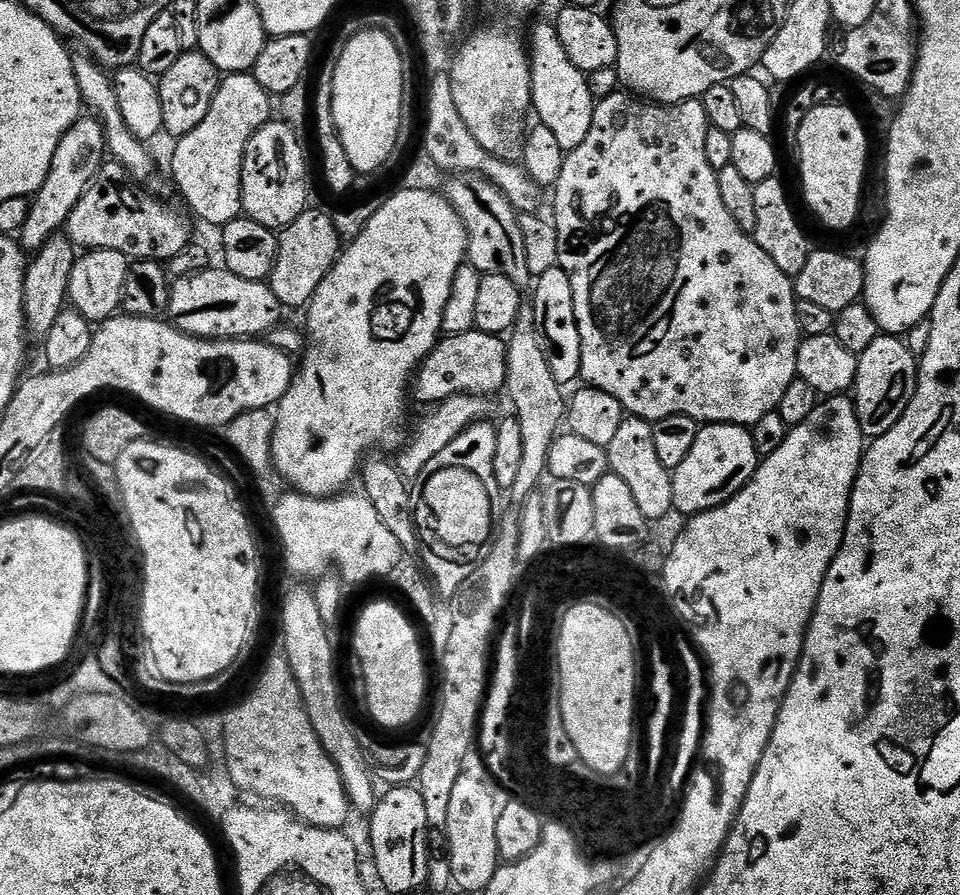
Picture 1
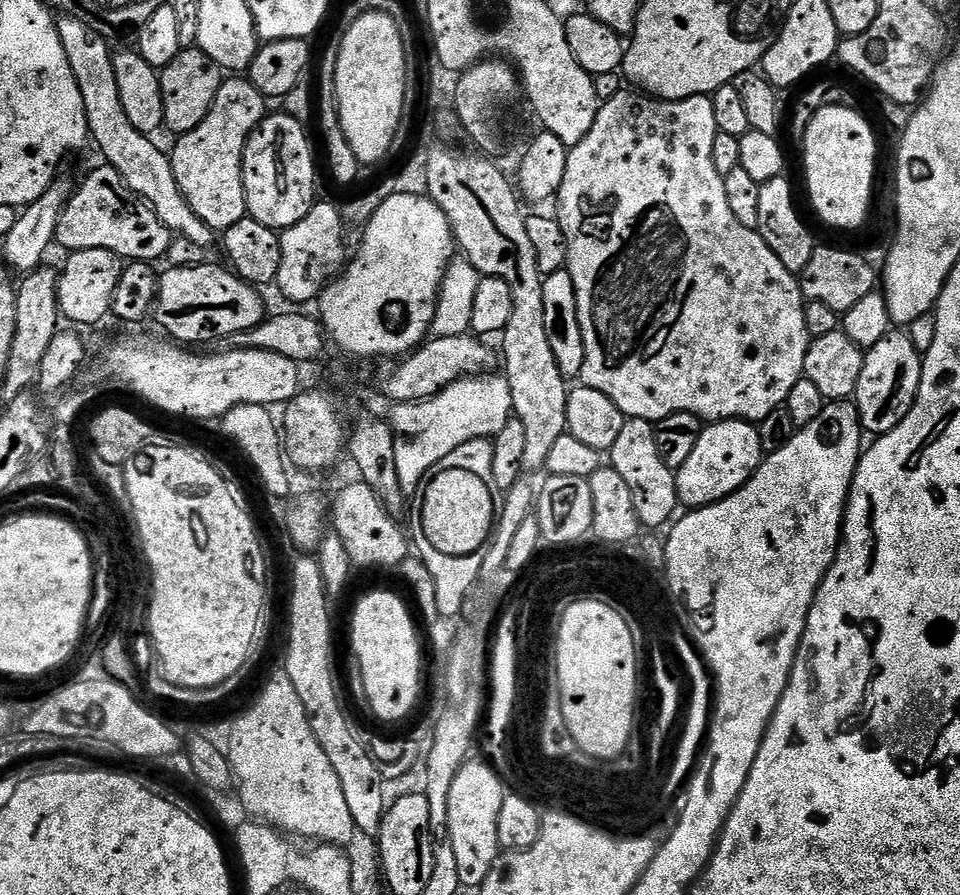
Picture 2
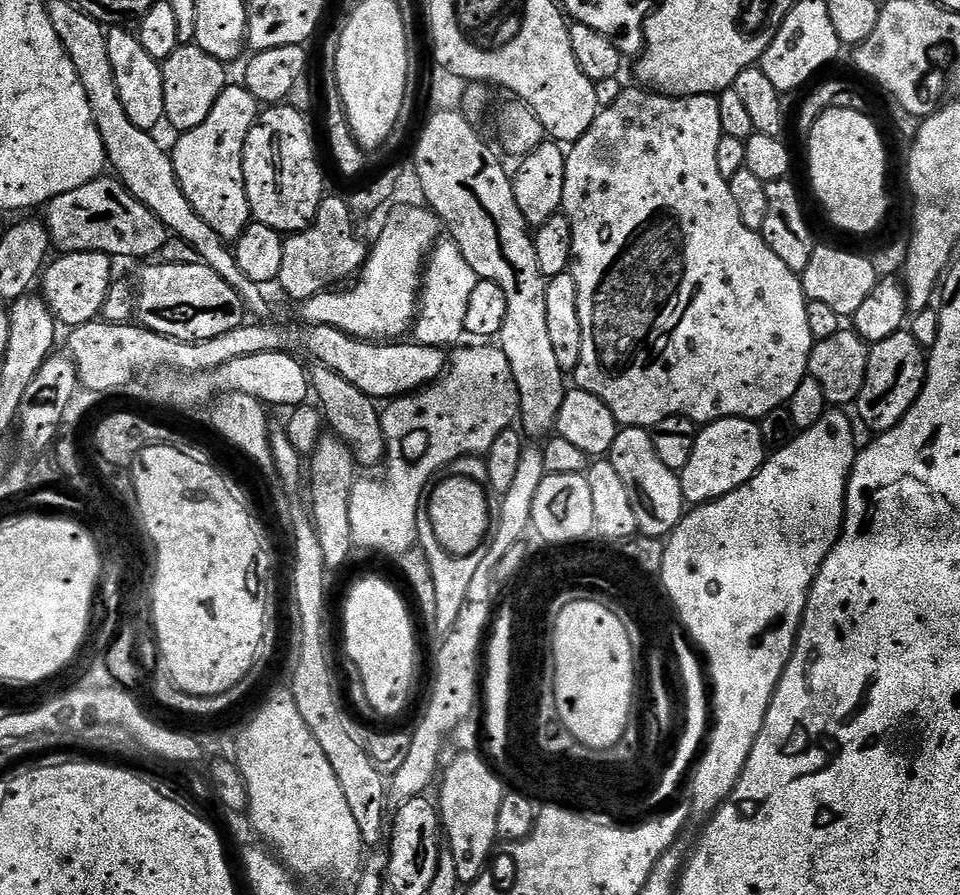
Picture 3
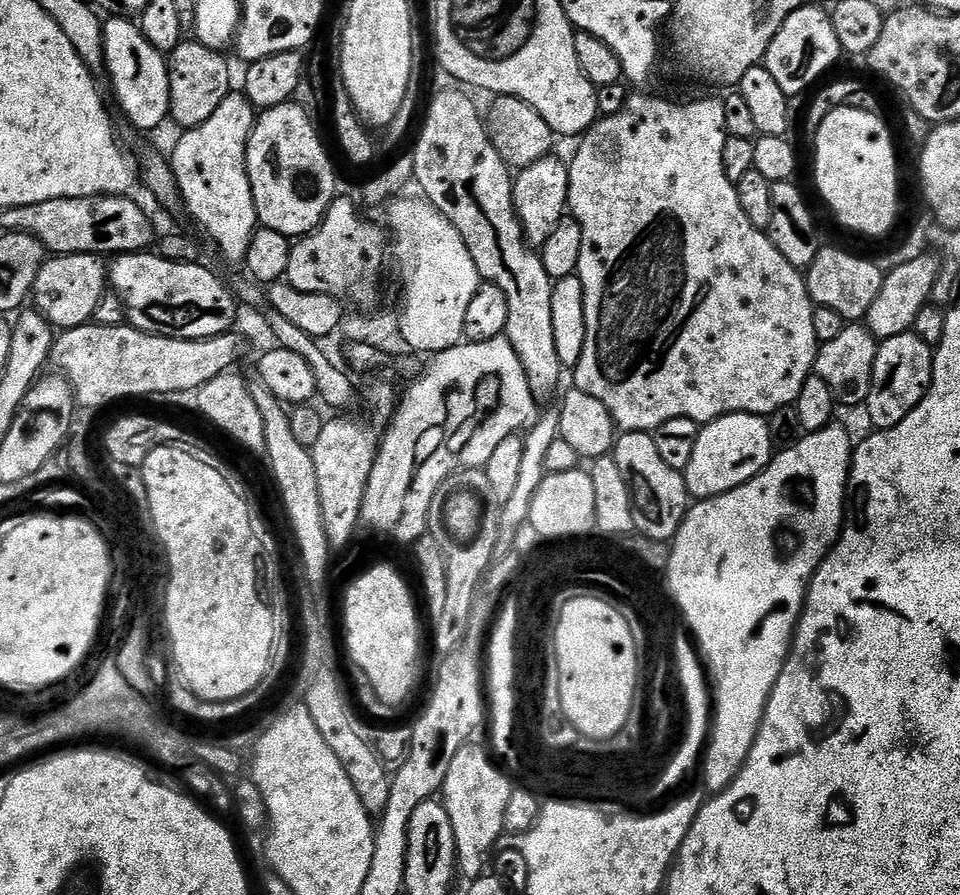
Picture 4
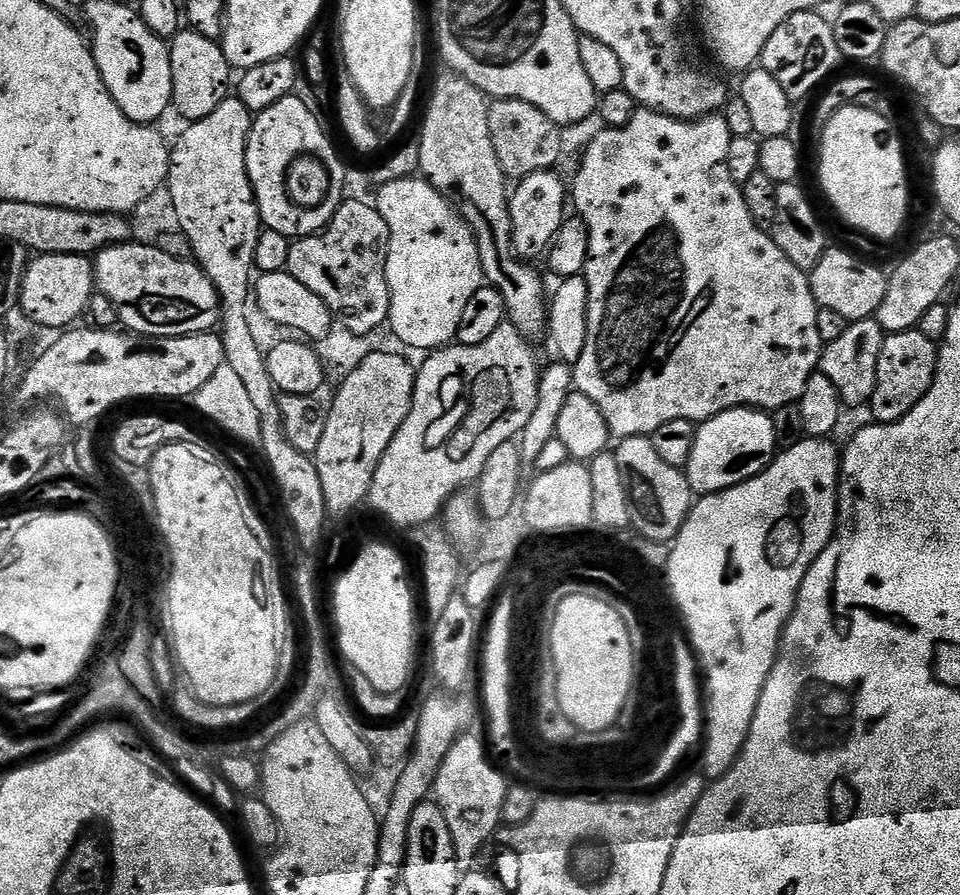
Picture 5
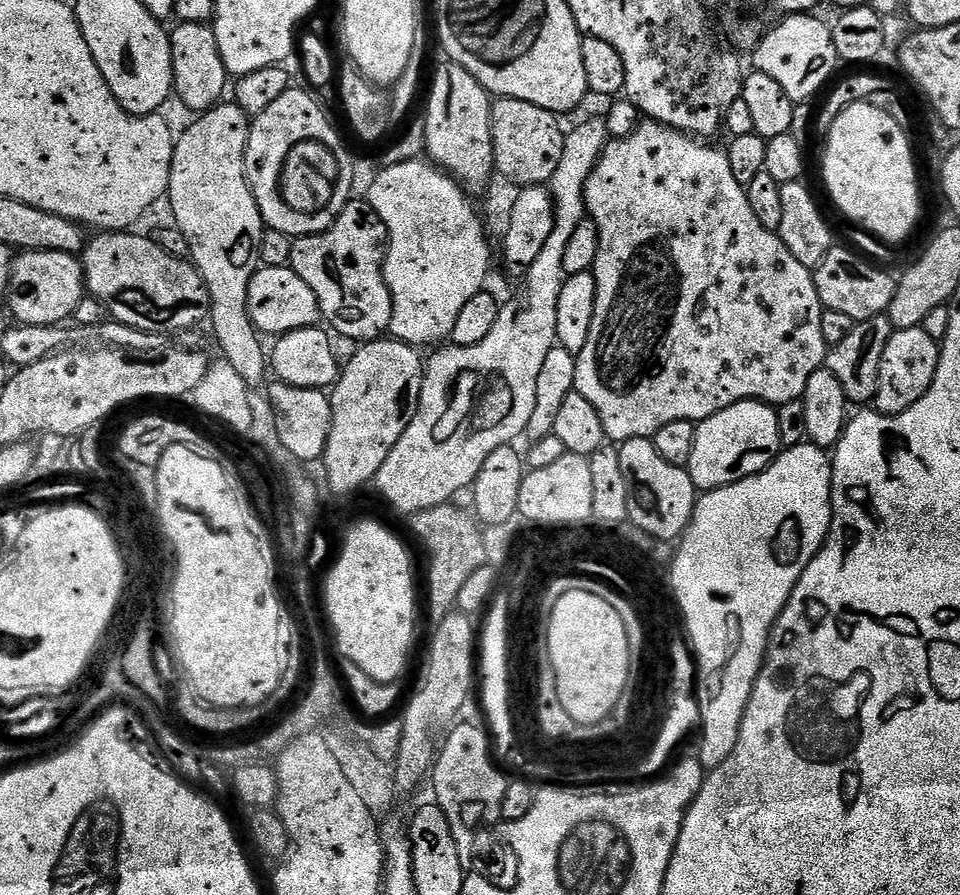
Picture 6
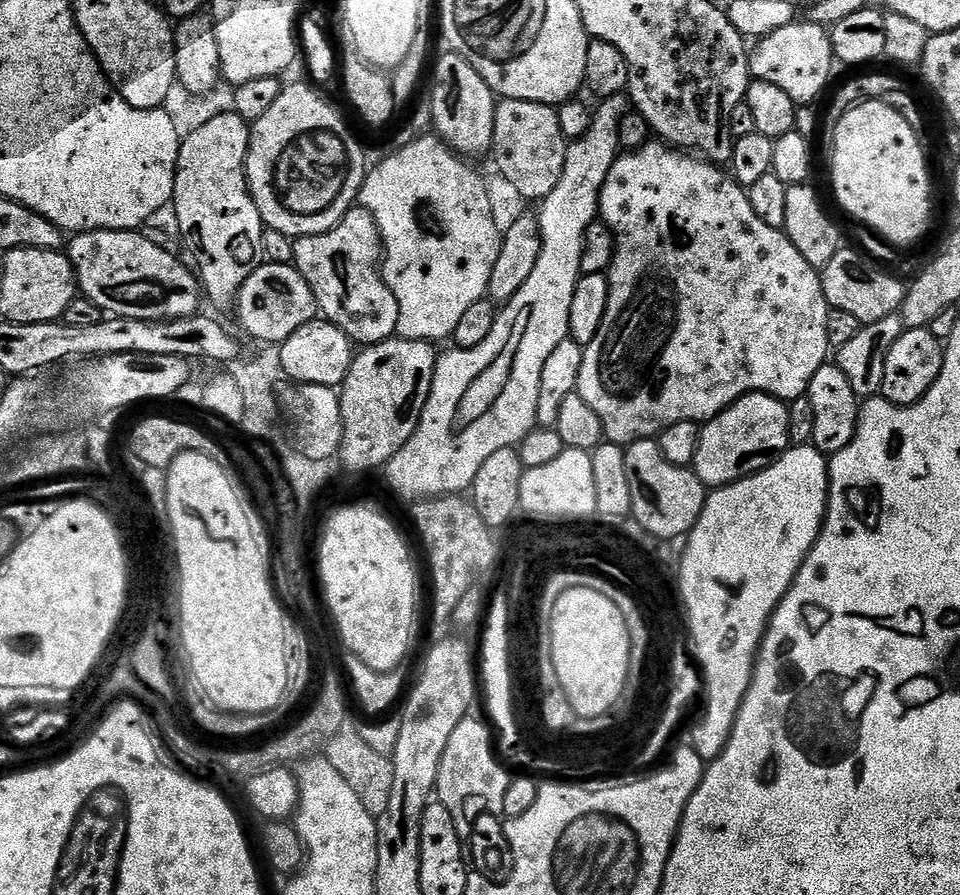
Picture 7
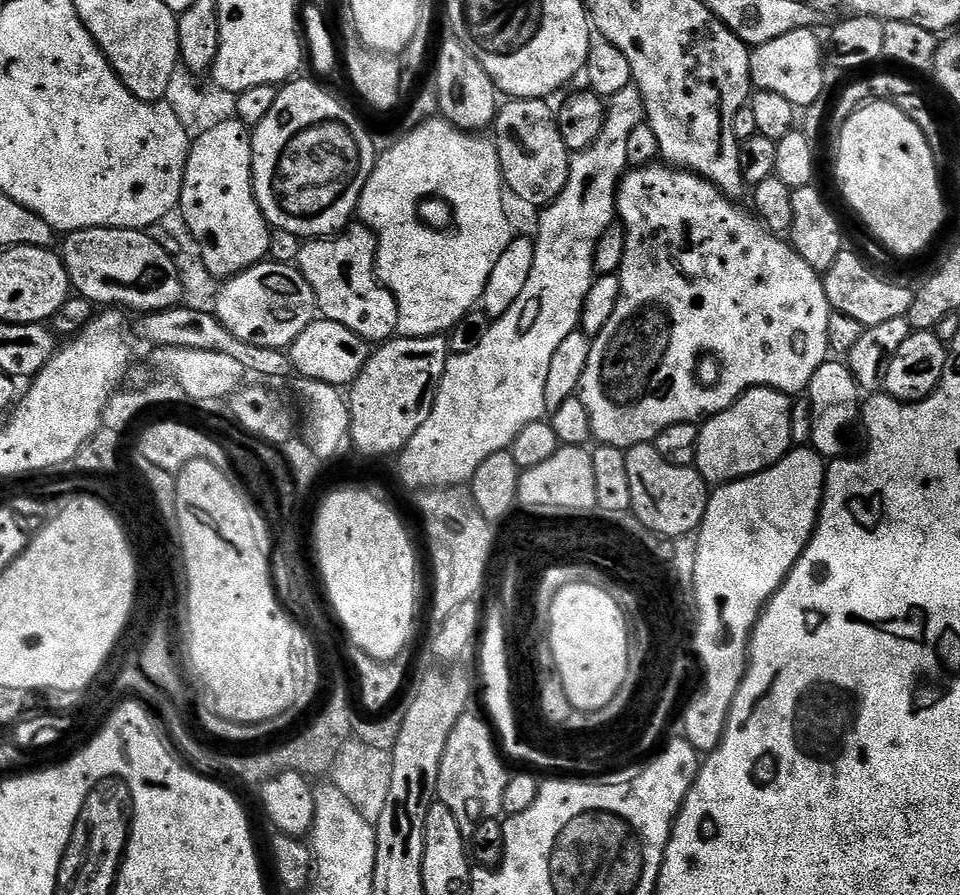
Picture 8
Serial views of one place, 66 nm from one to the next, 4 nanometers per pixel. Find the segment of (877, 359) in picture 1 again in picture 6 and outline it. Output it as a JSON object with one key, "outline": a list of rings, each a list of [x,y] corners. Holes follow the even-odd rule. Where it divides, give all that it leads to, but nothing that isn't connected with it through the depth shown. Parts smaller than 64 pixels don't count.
{"outline":[[[921,326],[918,328],[897,328],[890,342],[886,342],[886,351],[882,354],[882,366],[878,370],[878,390],[874,401],[875,411],[884,416],[897,416],[914,402],[918,402],[930,390],[934,374],[938,370],[941,345]]]}

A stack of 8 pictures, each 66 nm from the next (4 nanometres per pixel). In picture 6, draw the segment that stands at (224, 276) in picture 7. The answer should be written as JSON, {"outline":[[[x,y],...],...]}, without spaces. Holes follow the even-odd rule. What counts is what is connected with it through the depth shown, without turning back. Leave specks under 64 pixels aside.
{"outline":[[[235,102],[219,103],[215,108],[208,109],[207,112],[197,115],[194,126],[187,130],[186,134],[182,135],[180,140],[175,141],[172,149],[172,165],[170,166],[170,182],[168,183],[168,194],[166,204],[172,207],[172,216],[174,226],[186,236],[189,242],[190,263],[193,268],[199,272],[200,277],[204,279],[204,285],[208,291],[208,302],[210,305],[210,325],[212,324],[212,332],[216,335],[216,344],[220,347],[219,355],[238,370],[238,375],[245,380],[249,386],[260,386],[264,383],[264,375],[269,375],[270,360],[266,355],[266,344],[262,341],[261,333],[257,332],[256,327],[252,325],[252,319],[248,313],[248,291],[250,290],[250,282],[254,278],[254,274],[261,267],[260,263],[260,247],[262,246],[262,238],[266,231],[266,225],[262,214],[256,205],[256,199],[252,193],[252,188],[248,185],[248,176],[244,173],[244,155],[246,154],[246,146],[248,145],[248,129],[250,127],[250,117],[247,116],[238,107]]]}

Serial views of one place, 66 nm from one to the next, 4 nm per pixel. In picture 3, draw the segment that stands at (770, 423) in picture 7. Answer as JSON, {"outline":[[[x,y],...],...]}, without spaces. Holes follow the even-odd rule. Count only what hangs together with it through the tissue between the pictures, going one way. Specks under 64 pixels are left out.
{"outline":[[[716,420],[699,429],[694,454],[679,472],[685,501],[699,506],[730,494],[740,488],[764,465],[766,449],[759,423],[750,420]]]}

